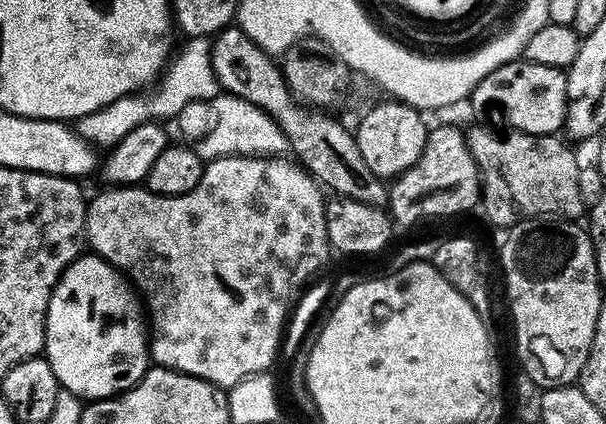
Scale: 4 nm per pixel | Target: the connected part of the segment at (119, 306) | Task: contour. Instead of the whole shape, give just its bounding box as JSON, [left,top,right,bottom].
[44,253,151,401]

